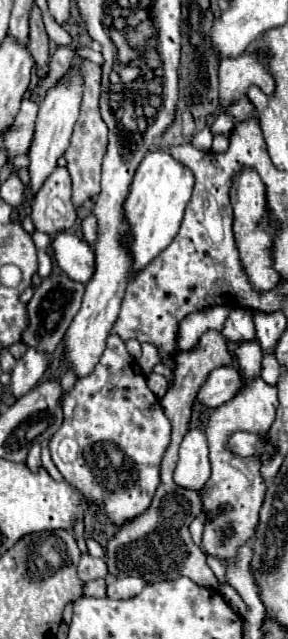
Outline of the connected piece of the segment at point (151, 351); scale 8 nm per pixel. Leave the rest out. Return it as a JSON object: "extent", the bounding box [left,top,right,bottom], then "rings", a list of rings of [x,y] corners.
{"extent":[139,343,163,373],"rings":[[[145,343],[145,345],[143,345],[143,355],[141,355],[141,359],[139,359],[139,365],[143,367],[145,373],[149,373],[149,371],[153,371],[153,367],[155,367],[157,363],[163,363],[163,357],[159,355],[159,349],[157,349],[155,345]]]}

